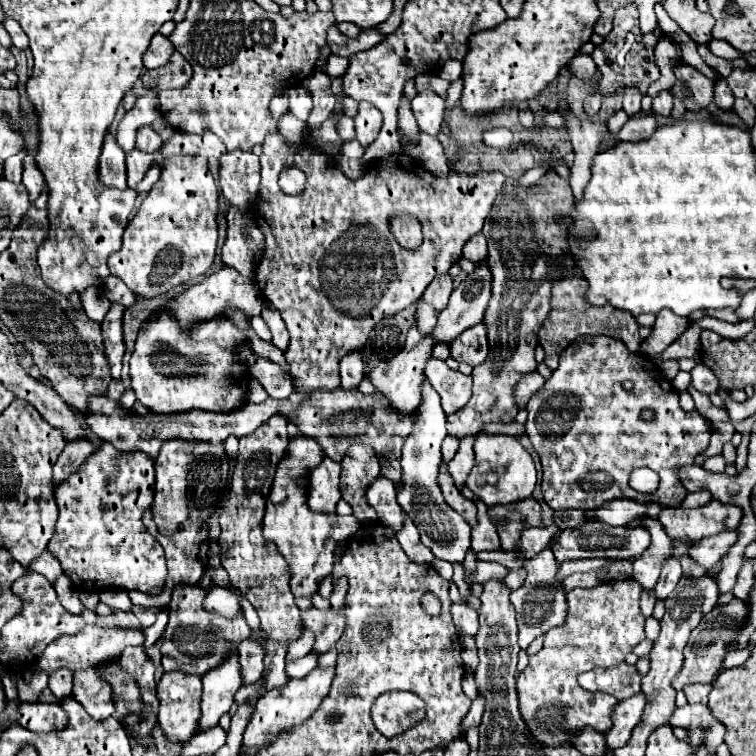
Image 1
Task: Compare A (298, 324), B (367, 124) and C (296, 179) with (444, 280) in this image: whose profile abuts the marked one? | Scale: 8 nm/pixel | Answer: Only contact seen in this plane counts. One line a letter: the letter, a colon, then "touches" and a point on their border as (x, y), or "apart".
A: touches (431, 281)
B: apart
C: apart

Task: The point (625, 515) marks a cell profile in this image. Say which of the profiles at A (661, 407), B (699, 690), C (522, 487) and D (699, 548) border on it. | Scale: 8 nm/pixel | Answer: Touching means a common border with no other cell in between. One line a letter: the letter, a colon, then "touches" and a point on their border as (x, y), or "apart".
A: touches (616, 498)
B: apart
C: apart
D: apart

